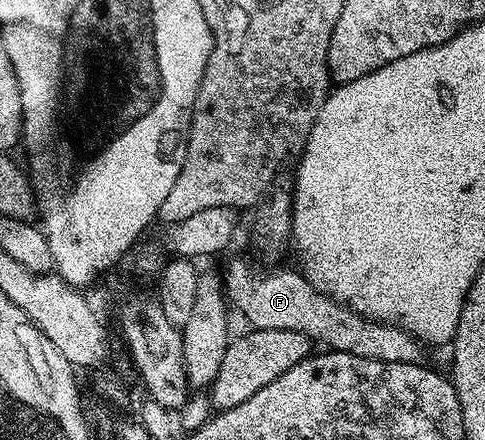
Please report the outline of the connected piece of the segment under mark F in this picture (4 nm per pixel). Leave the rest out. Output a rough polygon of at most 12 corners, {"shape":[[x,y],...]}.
{"shape":[[233,259],[228,306],[253,329],[331,351],[415,363],[422,344],[357,315],[304,274]]}

